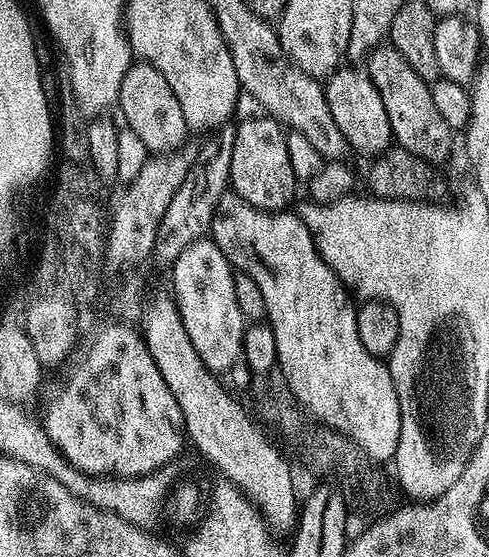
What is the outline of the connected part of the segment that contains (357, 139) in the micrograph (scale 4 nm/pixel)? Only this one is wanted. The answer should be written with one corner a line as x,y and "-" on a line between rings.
348,65
342,66
329,76
324,88
331,117
335,117
335,125
339,125
339,130
342,131
343,137
347,137
354,152
376,157
382,151
389,150
394,142
391,121
387,121
387,109
383,109
383,97
379,97
379,89
375,89
364,70
356,71

